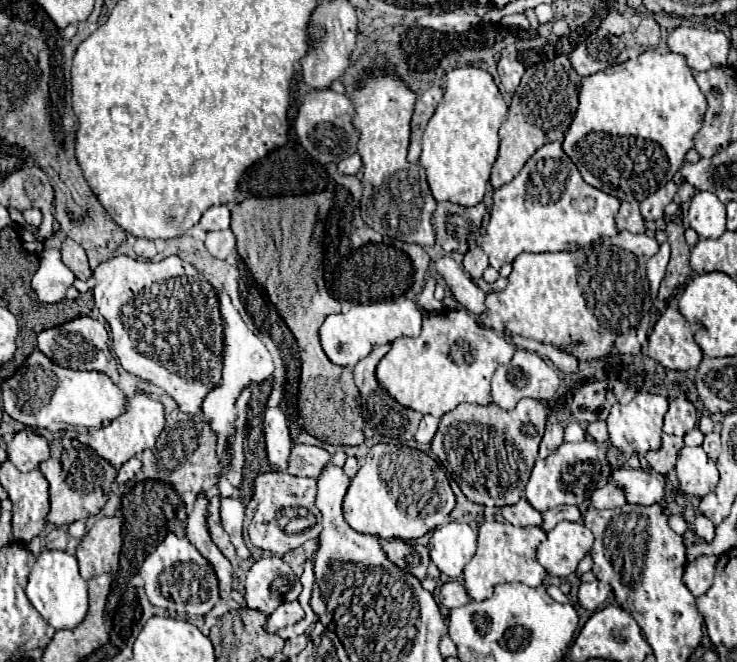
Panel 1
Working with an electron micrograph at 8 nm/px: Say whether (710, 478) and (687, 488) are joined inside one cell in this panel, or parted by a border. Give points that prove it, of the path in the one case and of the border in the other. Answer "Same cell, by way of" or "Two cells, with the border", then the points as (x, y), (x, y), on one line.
Same cell, by way of (692, 488)

